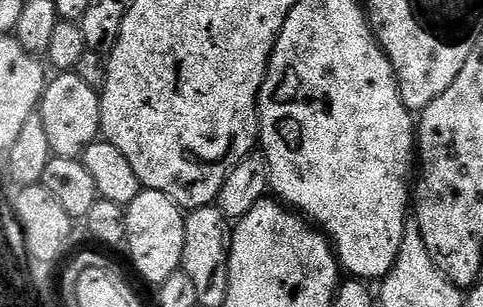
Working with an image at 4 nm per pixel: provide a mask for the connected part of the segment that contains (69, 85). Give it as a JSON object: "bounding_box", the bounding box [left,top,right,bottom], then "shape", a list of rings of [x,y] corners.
{"bounding_box":[39,71,101,158],"shape":[[[61,71],[56,76],[54,81],[52,78],[46,84],[45,94],[39,102],[43,128],[47,131],[47,143],[51,143],[55,157],[80,158],[86,147],[98,140],[100,134],[101,95],[98,90],[87,87],[76,71]]]}

